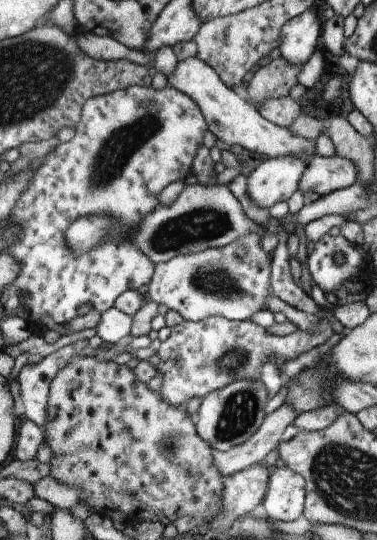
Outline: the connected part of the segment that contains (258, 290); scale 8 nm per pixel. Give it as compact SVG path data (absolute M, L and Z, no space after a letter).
M247 235L247 237L235 239L233 243L229 243L227 247L221 247L221 249L207 249L207 251L203 251L203 253L197 253L197 255L177 255L175 259L167 261L167 263L159 263L157 269L153 271L153 279L151 279L149 285L147 285L147 293L143 293L143 295L147 295L149 301L163 303L167 309L177 311L177 313L183 317L183 321L195 321L195 323L197 323L197 321L203 321L203 319L207 319L207 317L225 317L225 319L231 319L231 321L245 321L245 319L249 319L255 311L267 309L267 297L271 297L271 261L267 259L267 253L261 249L259 241L261 241L259 235Z

